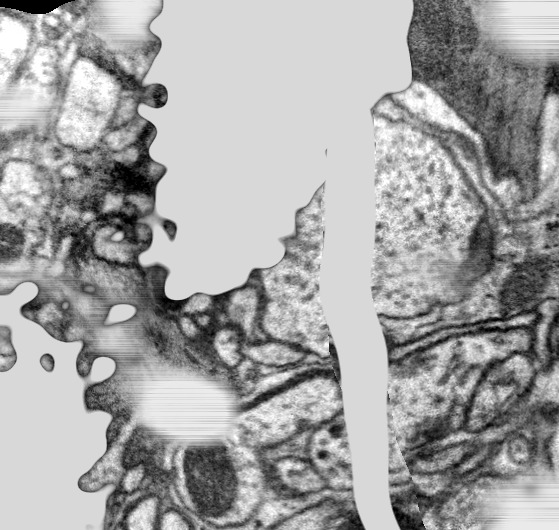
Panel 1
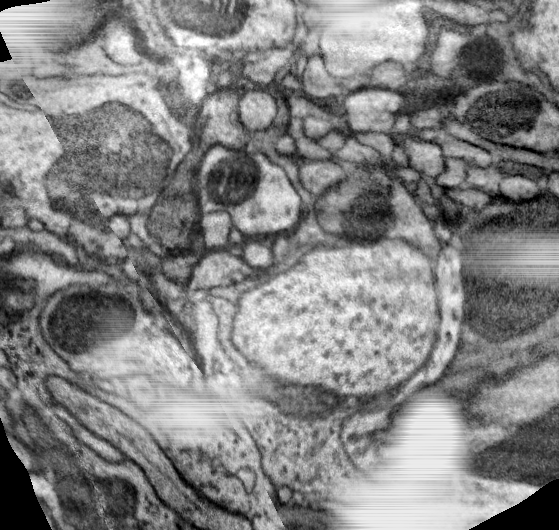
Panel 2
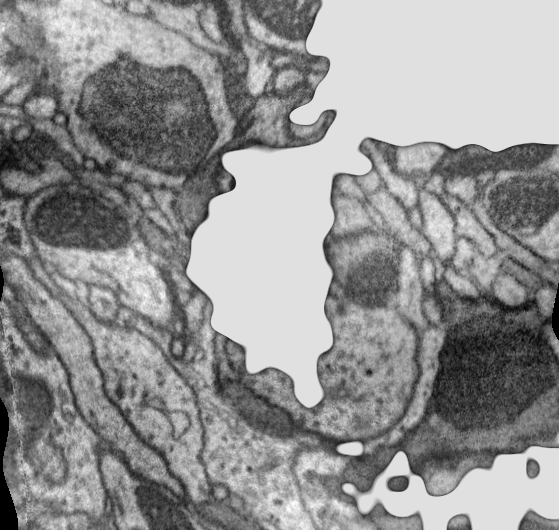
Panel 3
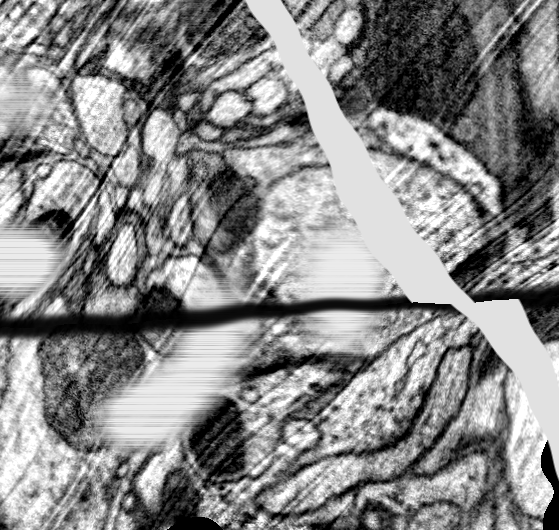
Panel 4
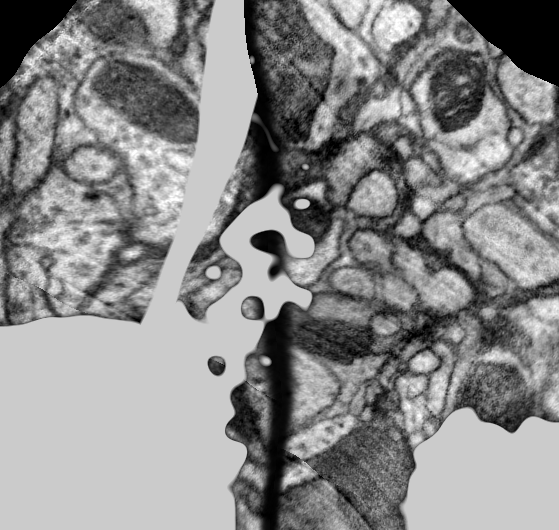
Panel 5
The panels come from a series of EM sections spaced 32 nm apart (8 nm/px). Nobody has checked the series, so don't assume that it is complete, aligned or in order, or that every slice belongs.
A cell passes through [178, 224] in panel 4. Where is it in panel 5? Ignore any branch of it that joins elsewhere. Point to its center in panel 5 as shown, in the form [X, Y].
[353, 282]

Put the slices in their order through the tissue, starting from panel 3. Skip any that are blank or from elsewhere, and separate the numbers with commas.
3, 2, 4, 5, 1

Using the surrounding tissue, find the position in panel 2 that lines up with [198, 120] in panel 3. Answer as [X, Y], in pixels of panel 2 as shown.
[148, 140]

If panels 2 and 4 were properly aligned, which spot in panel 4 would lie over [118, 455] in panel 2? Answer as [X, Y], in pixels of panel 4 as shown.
[345, 499]

